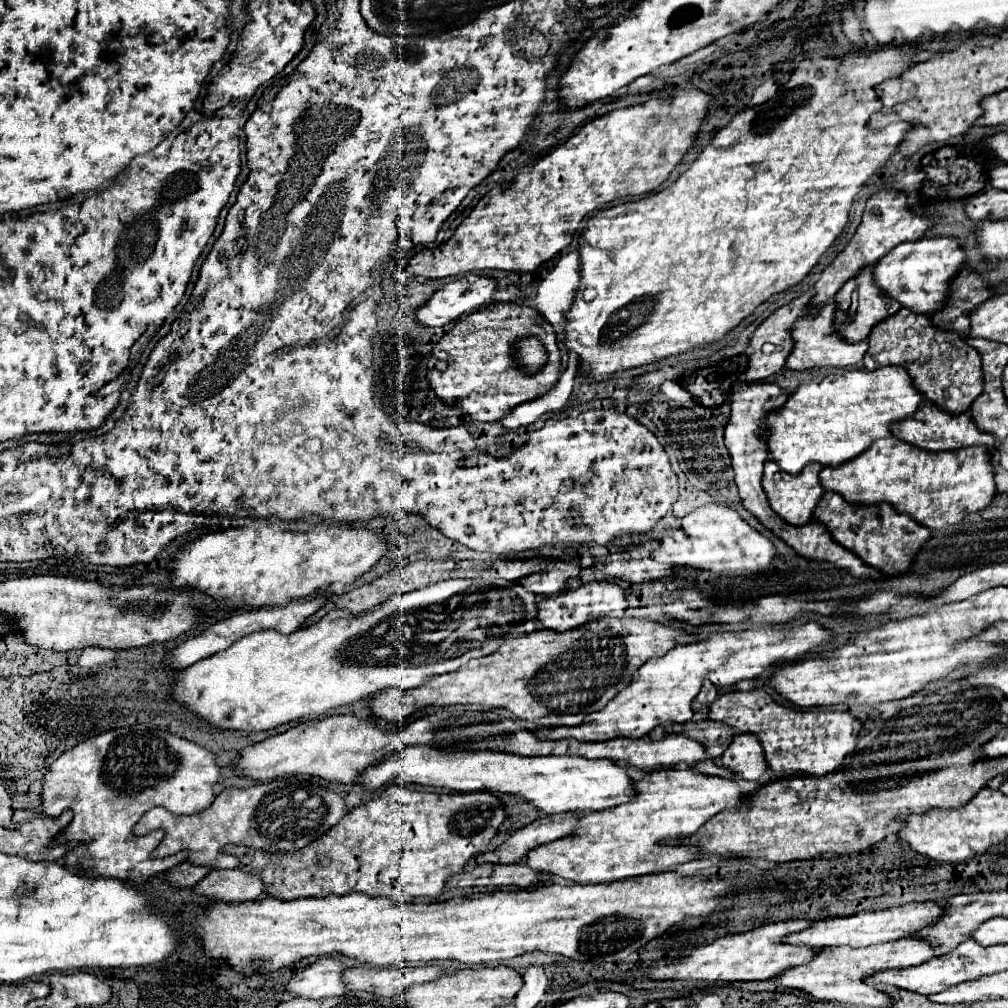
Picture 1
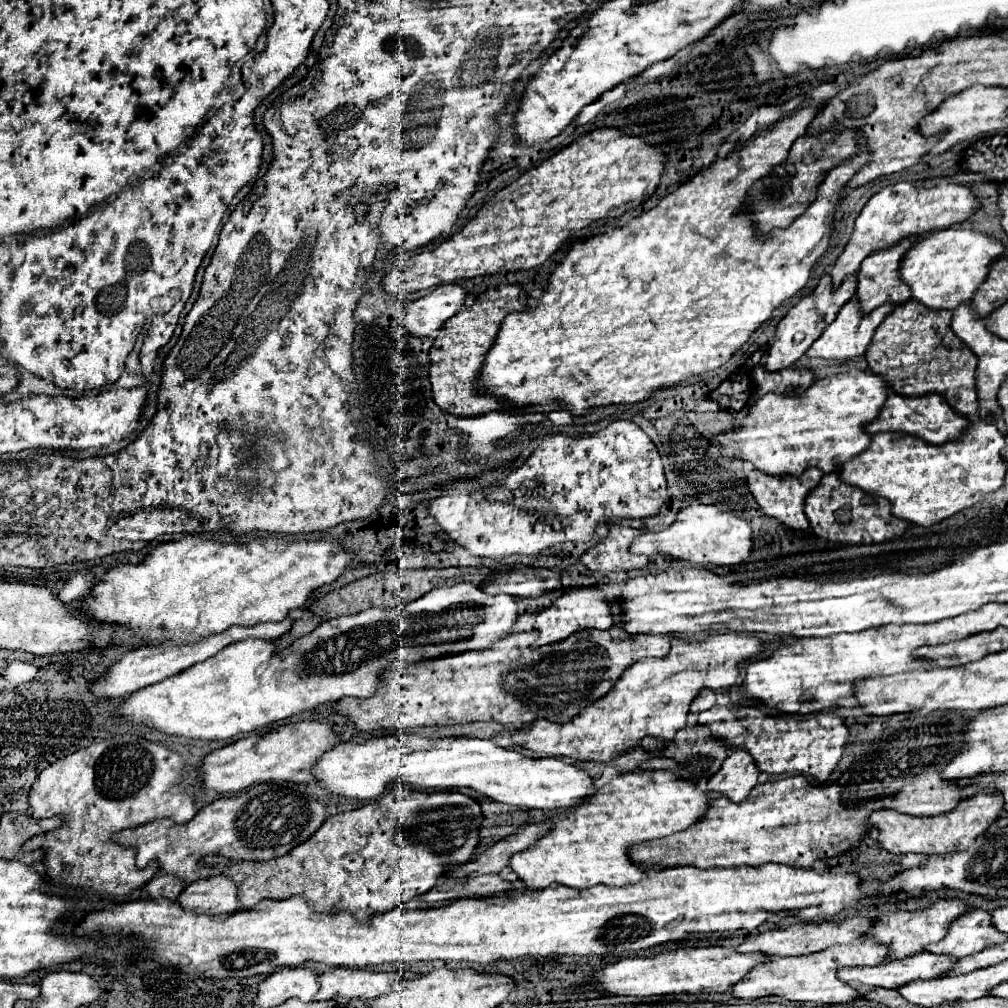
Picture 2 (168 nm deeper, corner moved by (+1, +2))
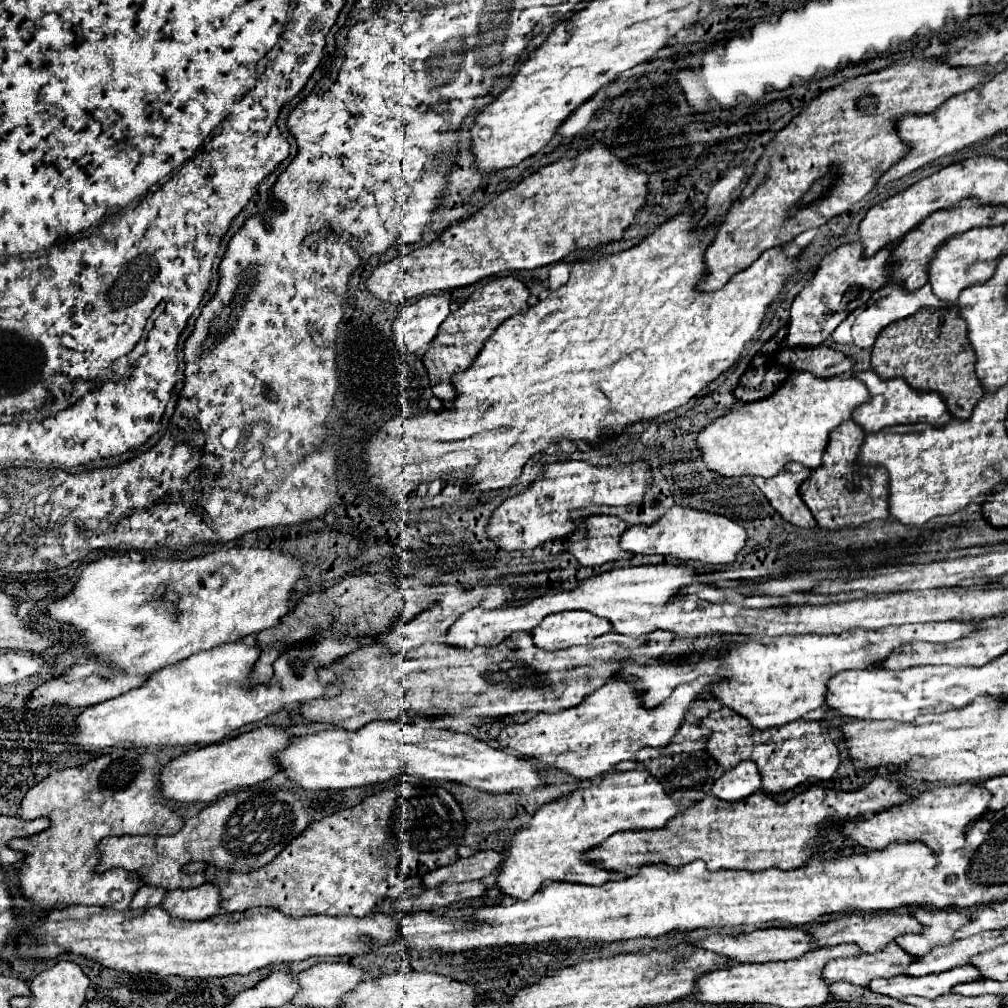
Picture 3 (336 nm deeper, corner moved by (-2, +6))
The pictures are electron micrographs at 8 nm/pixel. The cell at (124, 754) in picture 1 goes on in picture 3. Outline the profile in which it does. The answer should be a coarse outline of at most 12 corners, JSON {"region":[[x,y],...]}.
{"region":[[152,752],[52,772],[20,804],[48,818],[18,872],[44,910],[126,910],[136,874],[96,874],[106,836],[168,836]]}

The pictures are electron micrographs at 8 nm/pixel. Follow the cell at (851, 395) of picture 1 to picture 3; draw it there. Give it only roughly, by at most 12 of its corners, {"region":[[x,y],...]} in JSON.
{"region":[[796,372],[696,446],[724,478],[814,470],[868,400],[854,376]]}

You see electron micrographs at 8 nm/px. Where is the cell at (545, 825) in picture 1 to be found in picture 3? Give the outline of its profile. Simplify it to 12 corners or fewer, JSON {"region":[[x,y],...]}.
{"region":[[494,850],[428,872],[424,888],[482,880],[498,868]]}

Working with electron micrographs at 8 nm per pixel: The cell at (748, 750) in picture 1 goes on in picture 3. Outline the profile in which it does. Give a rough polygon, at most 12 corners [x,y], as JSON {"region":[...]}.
{"region":[[750,760],[724,772],[712,794],[726,802],[744,800],[762,790]]}

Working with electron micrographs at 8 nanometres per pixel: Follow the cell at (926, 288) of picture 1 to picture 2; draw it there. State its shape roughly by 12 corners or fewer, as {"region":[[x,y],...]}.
{"region":[[969,228],[919,238],[899,264],[913,300],[955,310],[1003,246]]}

